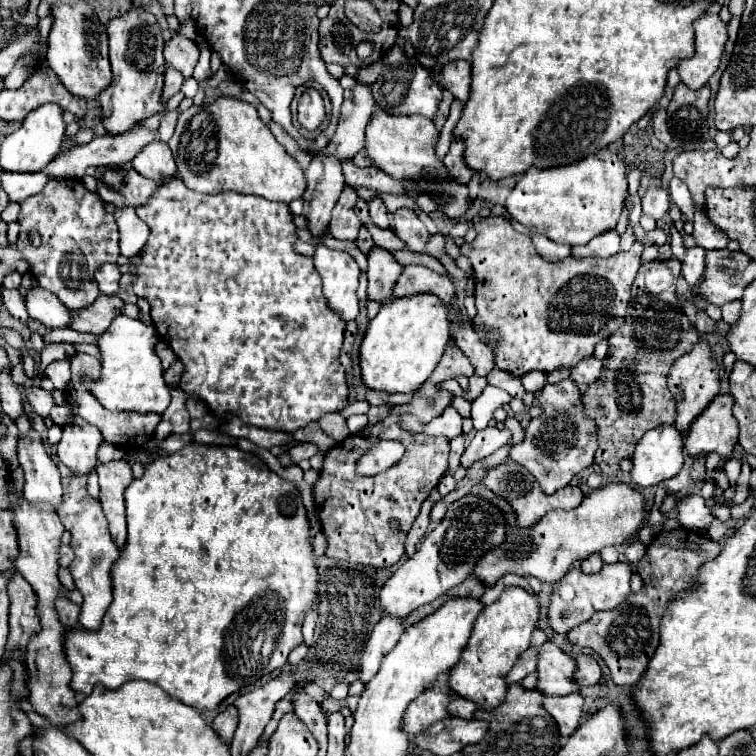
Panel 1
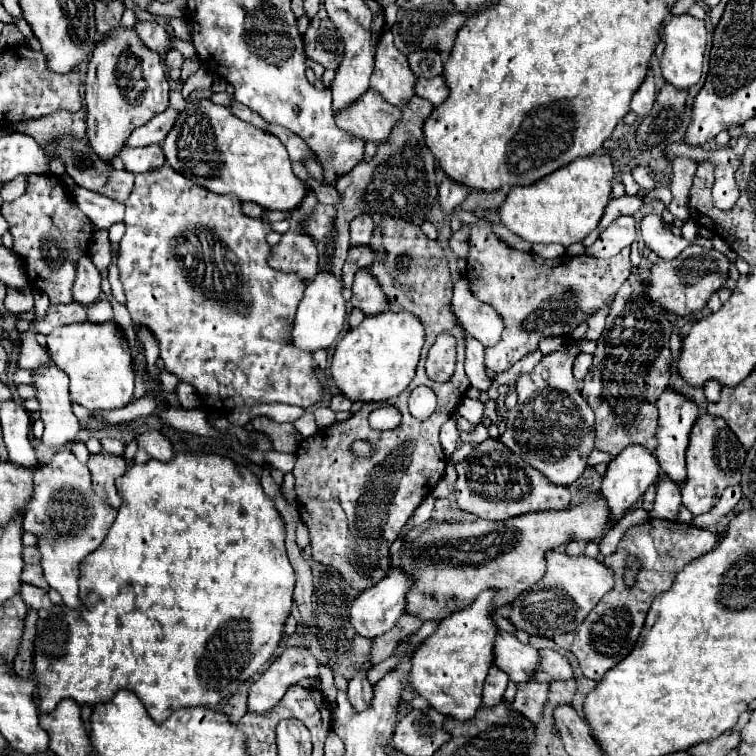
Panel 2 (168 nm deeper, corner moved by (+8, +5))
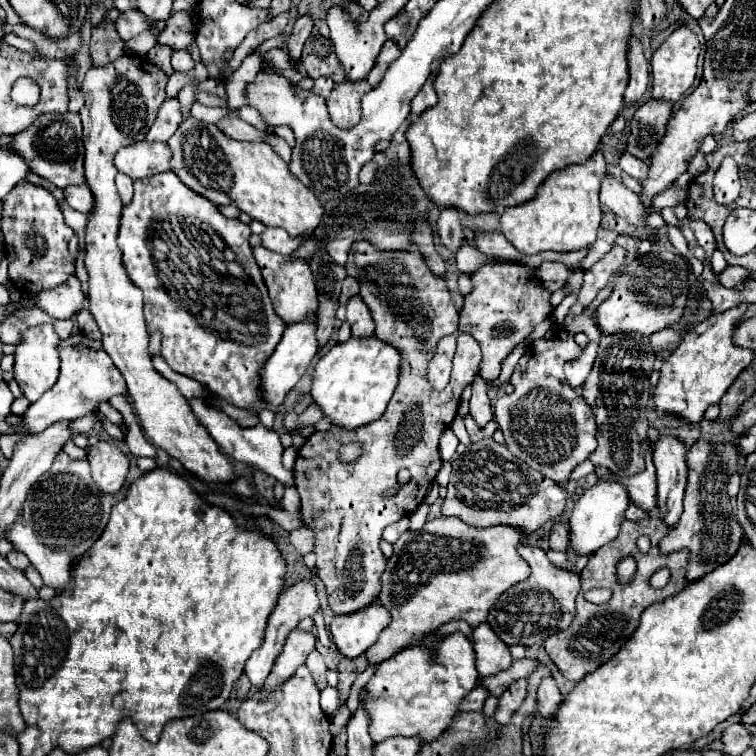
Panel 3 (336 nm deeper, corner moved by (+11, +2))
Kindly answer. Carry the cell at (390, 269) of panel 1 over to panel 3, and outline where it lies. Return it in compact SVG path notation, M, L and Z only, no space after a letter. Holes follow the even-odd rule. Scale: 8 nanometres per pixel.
M352 296L346 304L346 322L352 326L352 336L370 336L374 334L374 320L370 308L360 300L360 296Z

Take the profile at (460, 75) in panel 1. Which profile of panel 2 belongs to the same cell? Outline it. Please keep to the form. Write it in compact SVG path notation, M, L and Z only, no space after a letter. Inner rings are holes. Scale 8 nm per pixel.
M419 77L417 83L415 83L415 95L421 97L421 99L427 99L429 103L433 105L439 105L447 99L449 95L449 89L443 81L443 77L433 77L433 79L425 79L425 77Z

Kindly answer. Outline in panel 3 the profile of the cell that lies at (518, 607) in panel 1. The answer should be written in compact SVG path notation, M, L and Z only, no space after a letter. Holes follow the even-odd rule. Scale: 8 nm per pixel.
M454 632L440 640L434 648L428 646L410 646L398 652L396 656L384 660L378 666L378 672L366 684L372 694L368 698L366 710L370 712L370 736L378 744L392 736L420 736L422 742L436 740L460 712L460 700L478 684L480 676L476 672L476 654L472 652L472 640L466 638L462 632Z

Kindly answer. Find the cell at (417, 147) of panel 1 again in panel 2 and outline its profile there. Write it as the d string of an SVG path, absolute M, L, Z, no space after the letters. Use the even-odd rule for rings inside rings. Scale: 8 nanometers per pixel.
M369 89L363 93L363 97L359 97L359 101L351 103L347 109L337 111L335 123L339 129L379 145L391 135L391 129L399 117L399 107L387 103L375 89Z

